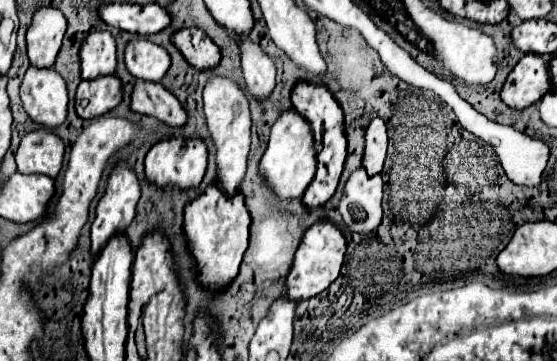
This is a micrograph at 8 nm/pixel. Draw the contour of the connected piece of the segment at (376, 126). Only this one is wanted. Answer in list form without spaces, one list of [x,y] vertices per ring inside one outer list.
[[[376,117],[370,121],[366,129],[366,147],[362,157],[362,165],[368,175],[382,173],[382,165],[386,159],[386,145],[388,145],[386,123],[380,117]]]

